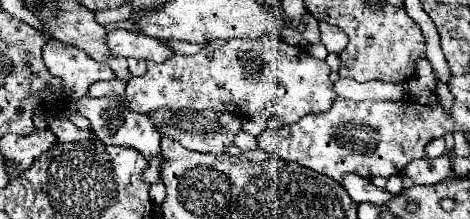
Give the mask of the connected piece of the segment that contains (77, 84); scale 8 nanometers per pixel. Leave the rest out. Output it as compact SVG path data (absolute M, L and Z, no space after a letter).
M53 37L43 49L43 59L49 71L63 79L65 93L71 101L81 99L93 83L115 79L115 73L107 65L91 59L81 49L55 41Z

